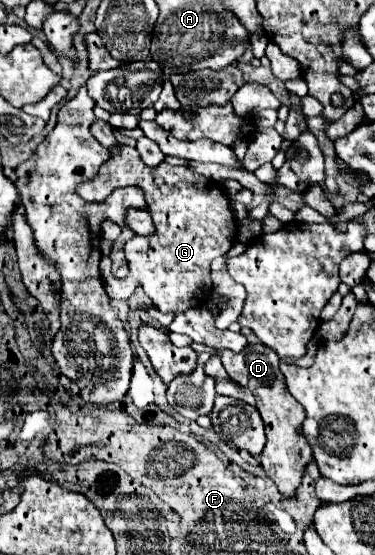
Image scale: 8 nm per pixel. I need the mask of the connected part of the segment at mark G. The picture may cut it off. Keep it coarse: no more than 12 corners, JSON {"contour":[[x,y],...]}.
{"contour":[[124,143],[100,177],[140,187],[156,229],[132,237],[111,299],[204,307],[238,225],[216,181],[148,167]]}

